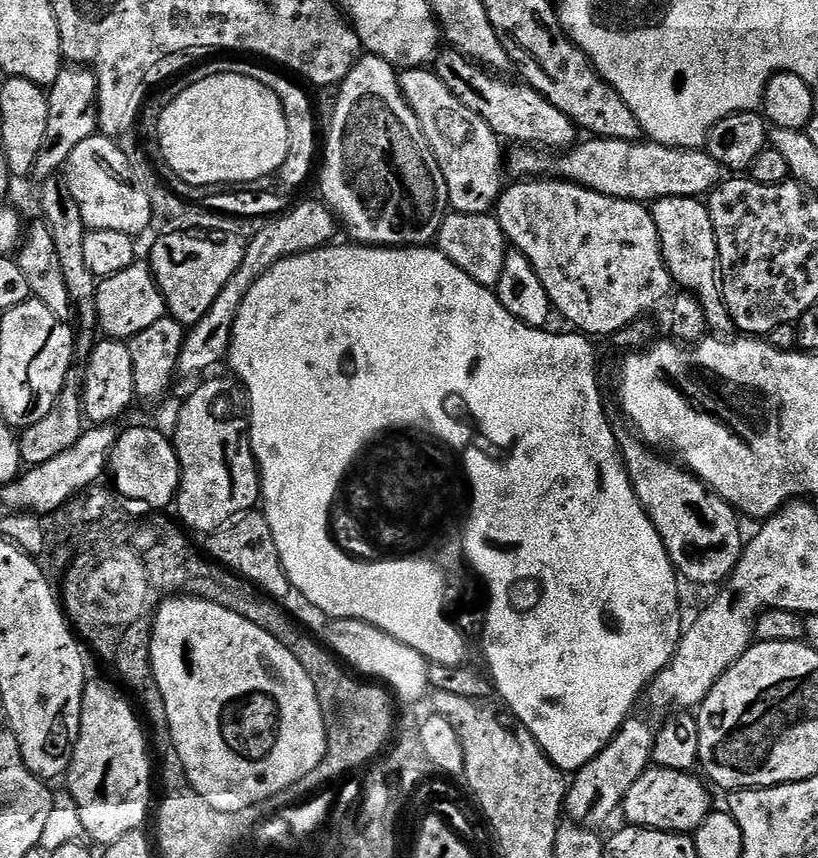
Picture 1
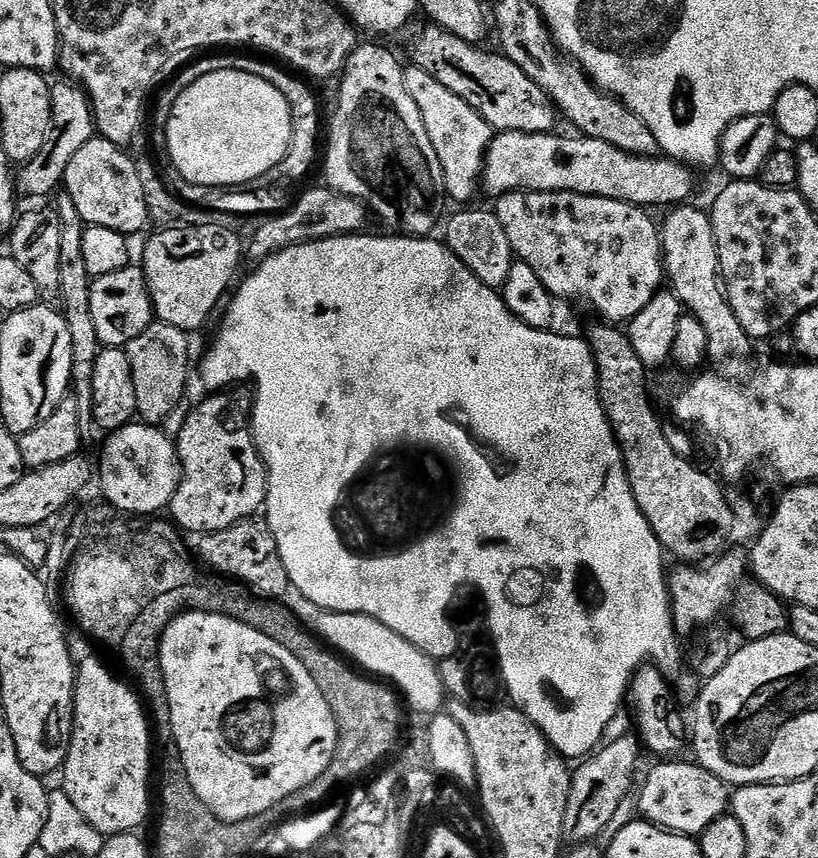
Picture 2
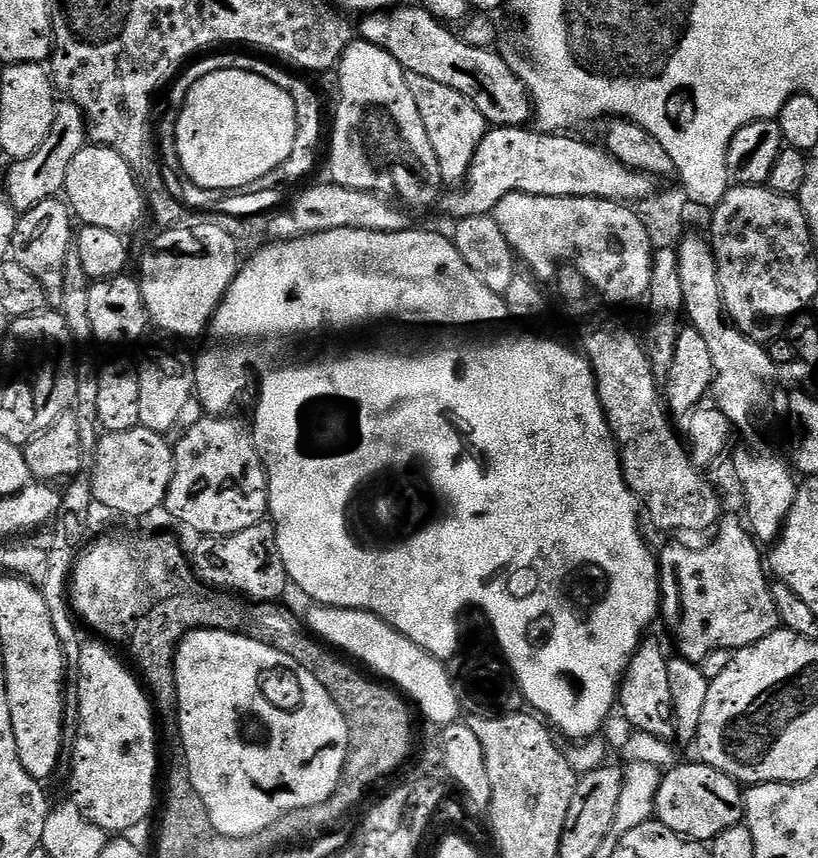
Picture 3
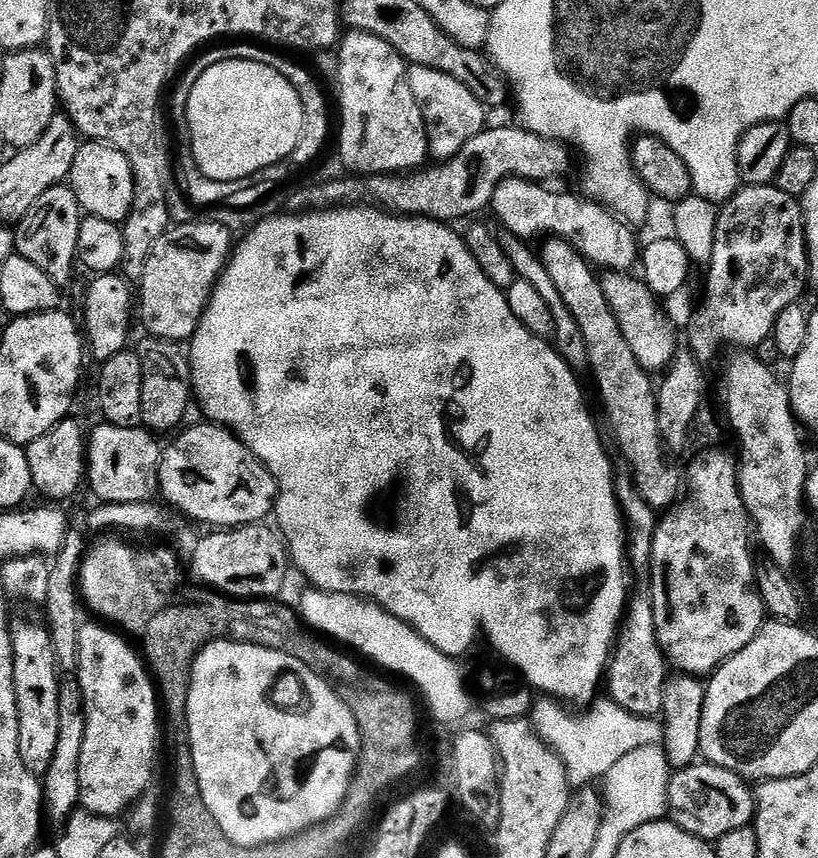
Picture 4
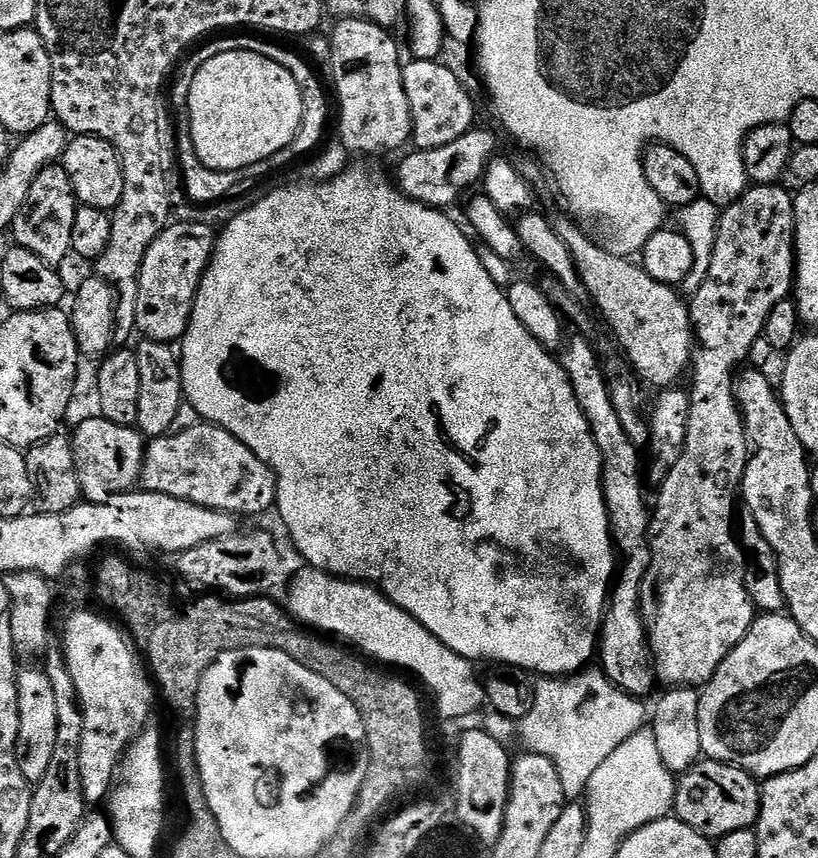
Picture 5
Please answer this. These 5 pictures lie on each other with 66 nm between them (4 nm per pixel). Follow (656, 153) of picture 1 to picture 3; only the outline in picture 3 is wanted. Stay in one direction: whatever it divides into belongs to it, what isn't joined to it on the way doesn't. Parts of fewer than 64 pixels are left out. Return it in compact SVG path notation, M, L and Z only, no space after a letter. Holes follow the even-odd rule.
M492 126L474 150L468 172L452 192L445 191L438 201L453 221L471 215L495 213L498 202L510 192L539 196L593 196L599 200L639 202L658 191L657 177L629 168L599 143L587 144L572 134L546 132L532 126L509 128Z

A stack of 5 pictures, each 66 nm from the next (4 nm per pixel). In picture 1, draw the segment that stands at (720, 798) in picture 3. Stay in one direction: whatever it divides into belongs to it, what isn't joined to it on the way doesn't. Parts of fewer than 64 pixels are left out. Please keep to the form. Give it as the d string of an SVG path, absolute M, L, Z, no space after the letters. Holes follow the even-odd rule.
M650 766L627 791L621 804L621 815L631 827L650 828L657 832L695 833L714 808L712 796L708 793L709 785L697 776L692 772Z

